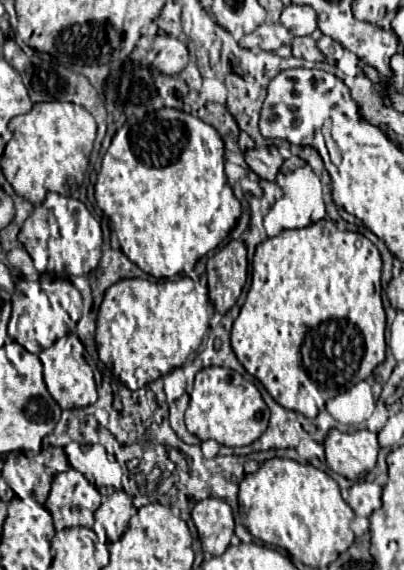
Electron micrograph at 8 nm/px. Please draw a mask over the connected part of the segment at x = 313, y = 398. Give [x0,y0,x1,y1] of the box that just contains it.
[231,218,387,418]

